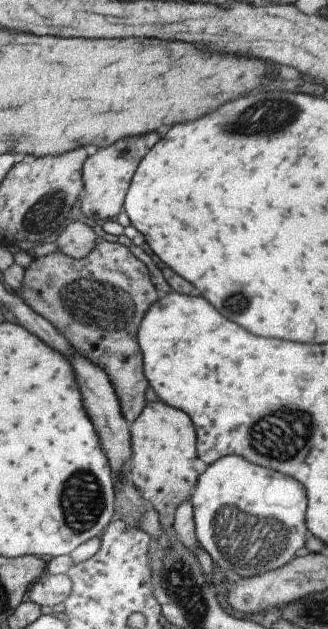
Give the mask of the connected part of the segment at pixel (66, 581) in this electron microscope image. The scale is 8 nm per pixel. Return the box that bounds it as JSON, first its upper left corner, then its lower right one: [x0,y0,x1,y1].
[29,571,73,607]

